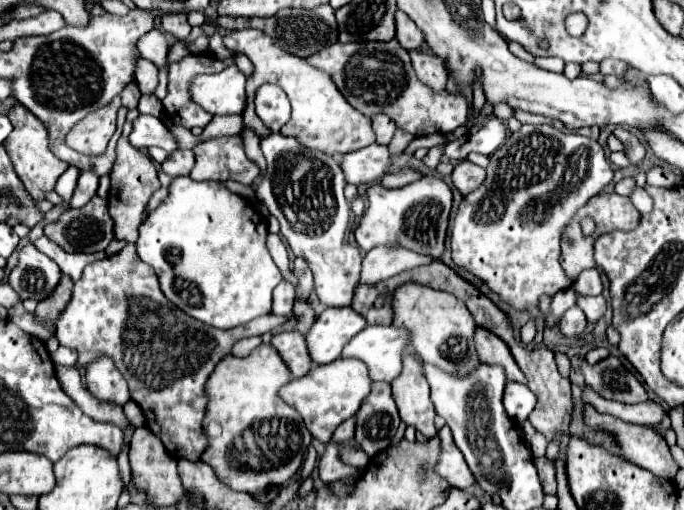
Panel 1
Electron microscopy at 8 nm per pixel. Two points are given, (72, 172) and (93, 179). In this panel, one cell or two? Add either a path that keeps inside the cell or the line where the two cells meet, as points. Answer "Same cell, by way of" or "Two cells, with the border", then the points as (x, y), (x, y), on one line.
Two cells, with the border (70, 203), (71, 198), (73, 197), (73, 194), (75, 193), (77, 187), (80, 171)

